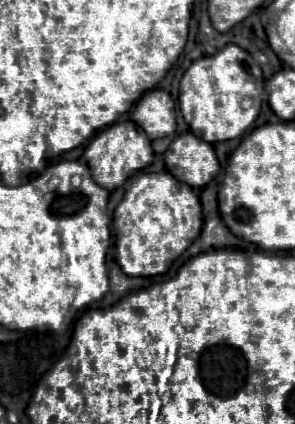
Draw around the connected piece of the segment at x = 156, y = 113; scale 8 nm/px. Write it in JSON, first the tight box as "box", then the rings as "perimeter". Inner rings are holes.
{"box":[132,89,176,139],"perimeter":[[[152,89],[132,109],[132,121],[140,125],[150,139],[160,139],[176,129],[174,101],[168,91]]]}

